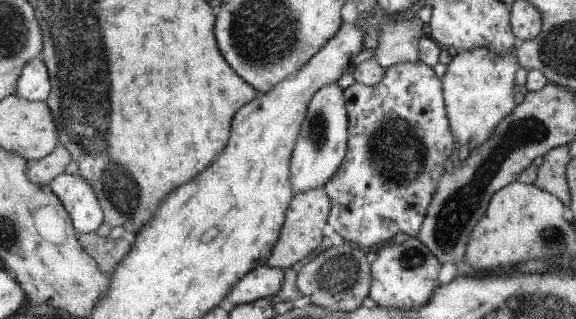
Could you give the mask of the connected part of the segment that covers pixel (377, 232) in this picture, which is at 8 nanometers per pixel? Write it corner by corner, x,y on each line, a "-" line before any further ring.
420,59
416,62
401,62
400,65
388,67
384,79
376,86
367,87
365,84
353,84
344,89
344,99
348,110
348,148
347,155
339,169
327,181
323,189
327,195
333,195
333,215
329,215
329,225
343,237
345,242
354,244
363,249
363,245
381,245
391,239
395,233
407,233
415,237
421,230
421,223
427,217
427,209
432,205
432,199
443,173
443,165
447,155
453,151
453,135
448,120
448,110
444,102
443,81
439,79
433,69

